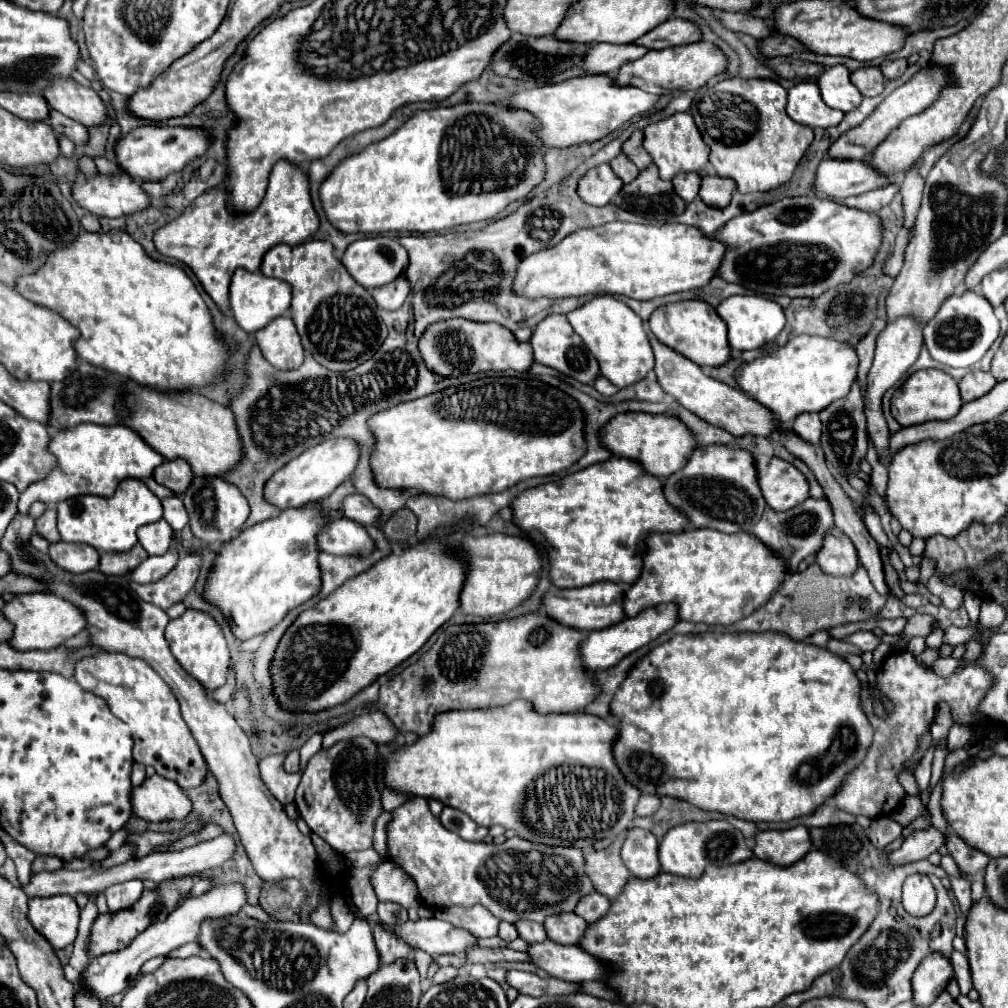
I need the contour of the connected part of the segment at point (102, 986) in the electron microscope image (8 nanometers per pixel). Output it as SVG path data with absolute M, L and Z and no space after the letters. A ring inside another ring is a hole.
M226 884L226 886L216 886L212 890L208 890L206 894L198 896L198 898L190 898L186 902L182 902L172 914L168 914L168 918L164 922L158 924L150 924L130 946L126 946L124 950L112 952L112 954L102 954L98 958L92 958L90 964L86 966L86 970L80 974L80 978L74 982L76 988L84 988L86 992L90 992L94 998L98 1000L106 1000L122 990L126 990L130 986L132 980L136 980L136 976L140 974L140 968L146 960L154 958L154 956L166 956L168 952L172 952L174 948L194 942L198 936L198 928L206 918L222 918L226 914L238 914L240 908L246 904L246 892L242 884Z

